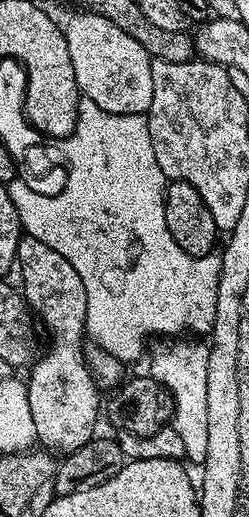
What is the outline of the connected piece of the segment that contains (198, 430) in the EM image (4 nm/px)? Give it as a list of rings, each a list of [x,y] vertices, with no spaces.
[[[176,340],[157,350],[150,360],[148,374],[168,389],[174,400],[172,426],[184,445],[184,458],[205,465],[208,452],[208,358],[210,344]]]

